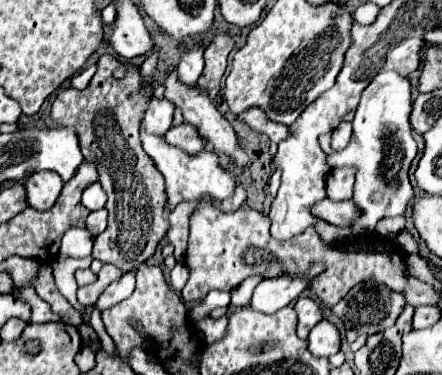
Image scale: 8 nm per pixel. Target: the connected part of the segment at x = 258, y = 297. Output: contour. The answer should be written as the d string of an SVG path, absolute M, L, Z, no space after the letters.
M312 265L310 273L296 279L296 277L276 277L276 279L262 279L252 295L252 303L250 307L254 311L260 313L276 313L278 309L290 305L294 299L298 299L302 295L302 291L306 289L308 281L312 277L316 277L320 271L324 269L324 265Z

